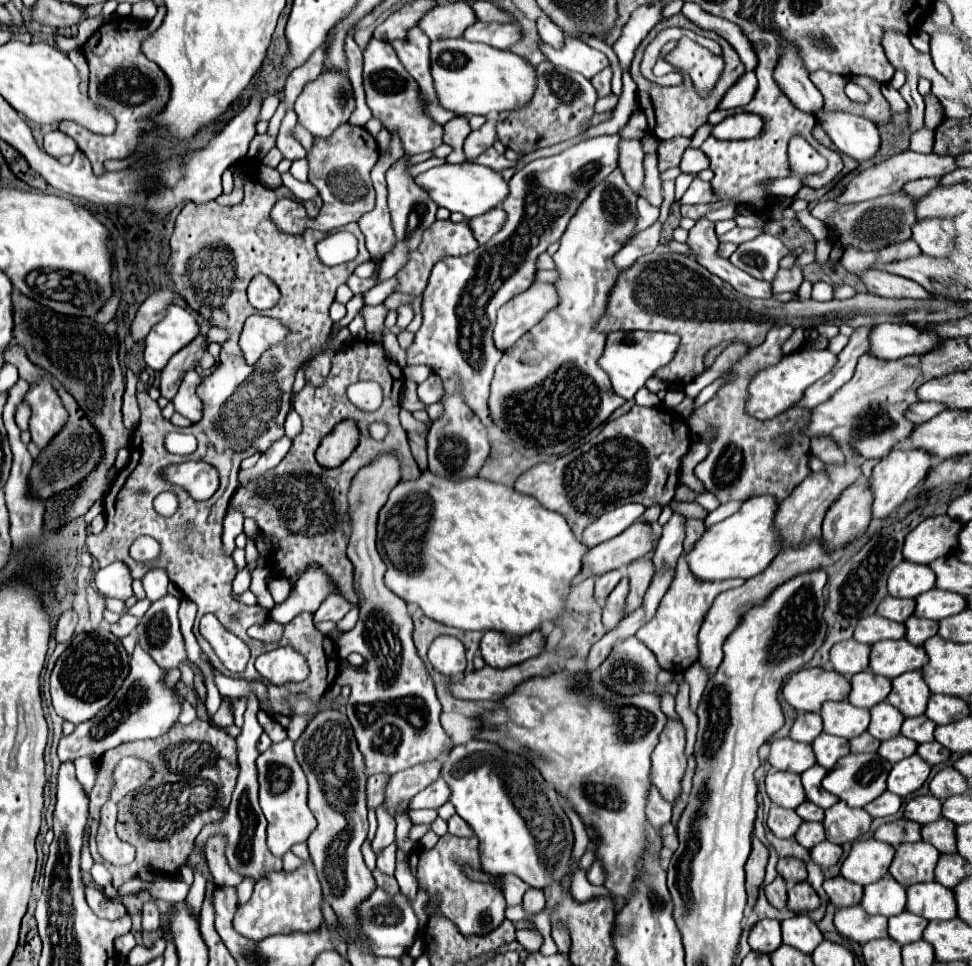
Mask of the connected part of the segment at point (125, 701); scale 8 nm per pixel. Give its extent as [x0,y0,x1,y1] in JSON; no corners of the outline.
[58,643,180,761]

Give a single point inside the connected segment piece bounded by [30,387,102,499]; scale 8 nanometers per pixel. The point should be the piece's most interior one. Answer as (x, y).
(70, 456)

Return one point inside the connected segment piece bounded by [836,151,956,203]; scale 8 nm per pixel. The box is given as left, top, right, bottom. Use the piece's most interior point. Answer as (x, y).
(889, 176)

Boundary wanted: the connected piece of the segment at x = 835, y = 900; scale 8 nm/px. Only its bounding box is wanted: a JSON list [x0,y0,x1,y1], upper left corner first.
[824,877,862,907]

